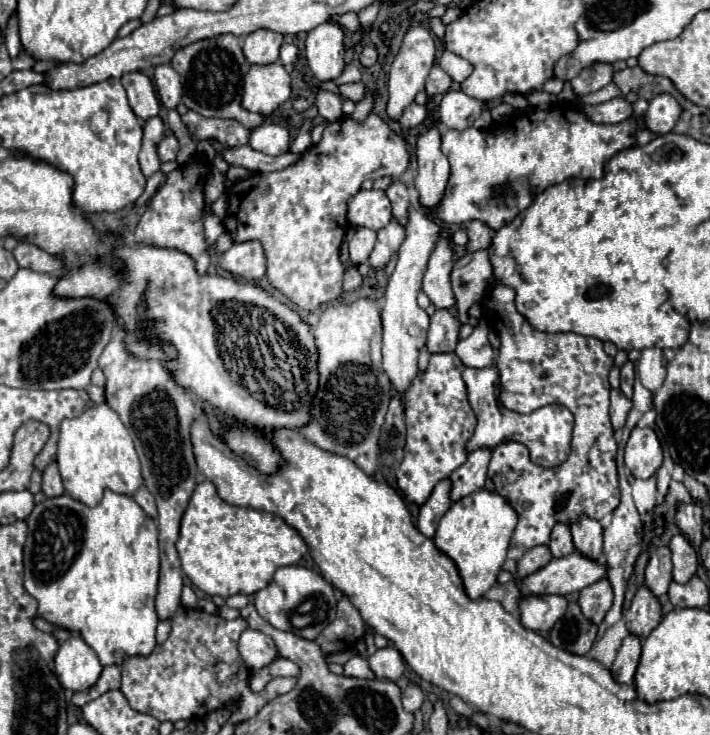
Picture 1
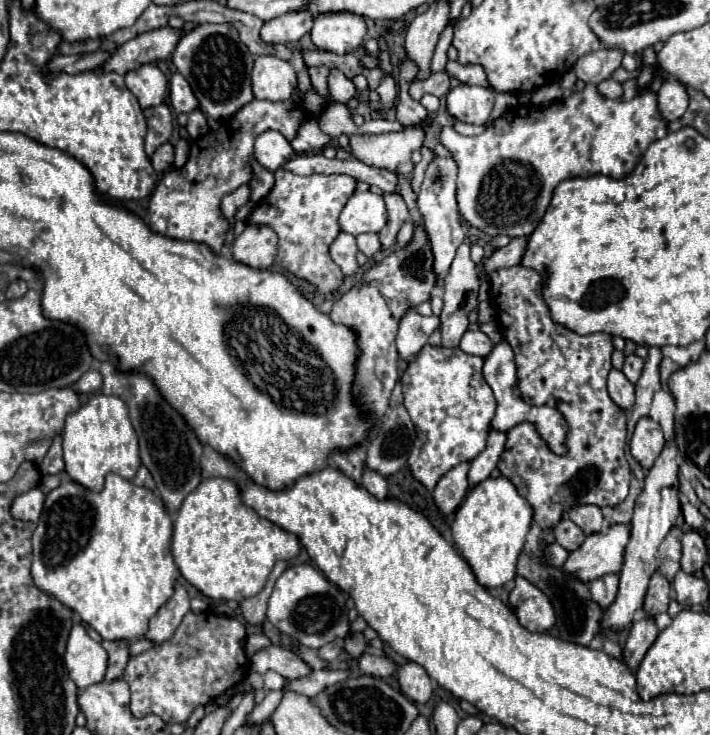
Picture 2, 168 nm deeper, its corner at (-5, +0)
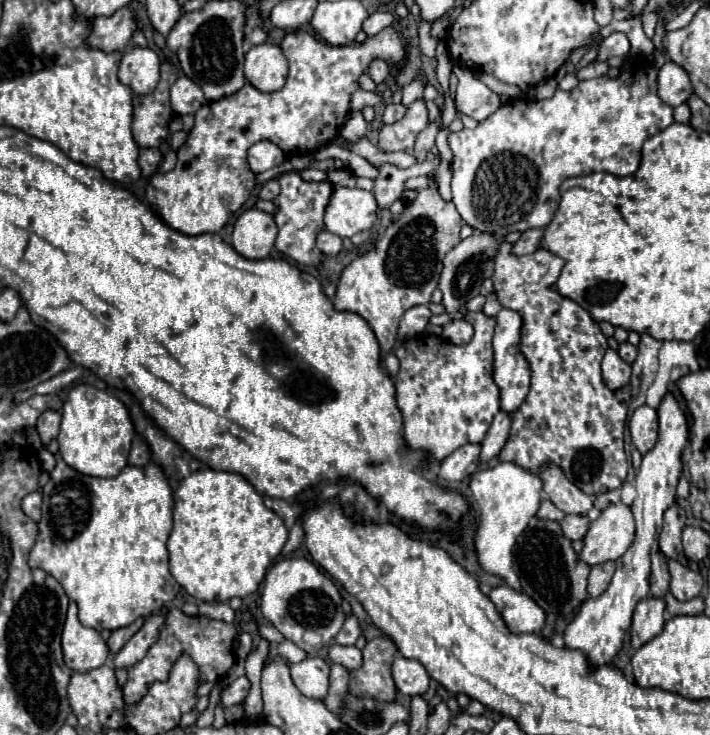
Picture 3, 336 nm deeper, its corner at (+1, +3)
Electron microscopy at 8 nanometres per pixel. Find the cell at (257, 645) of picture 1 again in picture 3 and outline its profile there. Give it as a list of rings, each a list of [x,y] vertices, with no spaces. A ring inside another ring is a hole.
[[[307,657],[291,665],[291,677],[297,689],[309,699],[323,701],[329,691],[329,663],[321,657]]]

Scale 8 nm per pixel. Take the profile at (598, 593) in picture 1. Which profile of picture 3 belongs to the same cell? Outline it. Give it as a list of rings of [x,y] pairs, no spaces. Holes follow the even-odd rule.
[[[607,561],[607,563],[593,565],[591,567],[591,573],[589,573],[587,593],[591,597],[599,597],[607,589],[607,583],[611,581],[611,575],[613,573],[615,573],[615,561]]]

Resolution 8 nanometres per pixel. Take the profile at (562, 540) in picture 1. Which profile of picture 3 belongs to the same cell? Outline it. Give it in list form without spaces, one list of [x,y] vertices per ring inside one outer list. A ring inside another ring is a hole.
[[[567,515],[561,521],[563,527],[563,535],[567,535],[567,539],[575,541],[575,539],[583,539],[587,535],[587,529],[591,525],[591,519],[587,515]]]

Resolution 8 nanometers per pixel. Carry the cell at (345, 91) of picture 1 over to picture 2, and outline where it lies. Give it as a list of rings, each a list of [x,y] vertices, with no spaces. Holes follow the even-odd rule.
[[[388,75],[376,89],[380,96],[381,103],[388,109],[394,105],[395,95],[398,96],[397,84],[395,86],[395,79]]]

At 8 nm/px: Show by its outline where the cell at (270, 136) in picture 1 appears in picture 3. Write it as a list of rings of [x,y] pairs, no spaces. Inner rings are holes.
[[[259,141],[249,149],[249,169],[257,175],[285,161],[285,153],[275,143]]]

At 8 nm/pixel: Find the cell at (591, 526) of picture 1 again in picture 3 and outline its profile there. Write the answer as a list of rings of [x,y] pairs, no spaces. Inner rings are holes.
[[[557,465],[543,467],[539,475],[545,483],[543,491],[561,511],[573,515],[587,515],[587,511],[593,507],[593,497],[573,485]]]

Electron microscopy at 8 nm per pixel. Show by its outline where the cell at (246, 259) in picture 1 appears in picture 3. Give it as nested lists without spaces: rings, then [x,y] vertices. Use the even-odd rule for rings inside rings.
[[[247,209],[235,221],[231,245],[247,259],[267,259],[277,239],[275,219],[259,209]]]

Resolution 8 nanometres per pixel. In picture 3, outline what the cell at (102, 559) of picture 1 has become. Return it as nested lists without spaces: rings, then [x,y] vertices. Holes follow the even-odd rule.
[[[59,461],[57,467],[53,469],[51,473],[51,479],[49,483],[43,487],[43,517],[39,521],[39,537],[37,537],[37,543],[35,547],[31,549],[29,553],[29,565],[31,567],[39,567],[43,571],[47,571],[49,575],[53,575],[65,589],[67,597],[77,601],[79,605],[79,621],[87,627],[95,627],[95,629],[119,629],[119,627],[127,627],[131,625],[137,617],[141,615],[151,615],[151,613],[157,613],[159,607],[163,607],[165,603],[173,601],[173,597],[179,593],[179,583],[173,579],[171,571],[169,571],[169,553],[167,553],[167,539],[169,539],[169,533],[173,529],[173,489],[169,485],[169,479],[165,475],[165,471],[157,465],[157,463],[147,463],[145,467],[133,467],[133,465],[127,465],[117,477],[111,477],[111,479],[101,479],[101,477],[89,477],[89,475],[83,475],[75,469],[71,469],[65,461]]]

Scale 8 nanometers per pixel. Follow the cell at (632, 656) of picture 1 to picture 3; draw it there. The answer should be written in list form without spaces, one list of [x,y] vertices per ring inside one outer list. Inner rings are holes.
[[[657,597],[641,599],[633,613],[633,625],[631,625],[631,645],[633,649],[639,649],[653,637],[661,633],[665,625],[665,601]]]

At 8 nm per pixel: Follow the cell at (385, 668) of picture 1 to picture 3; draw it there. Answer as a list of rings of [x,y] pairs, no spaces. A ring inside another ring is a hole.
[[[337,643],[329,647],[329,659],[331,659],[331,663],[339,663],[349,671],[359,669],[363,663],[361,651],[357,647],[345,647],[345,645],[337,645]]]

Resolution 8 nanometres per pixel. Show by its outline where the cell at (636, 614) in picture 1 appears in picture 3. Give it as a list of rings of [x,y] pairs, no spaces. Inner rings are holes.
[[[661,551],[655,553],[653,557],[653,565],[651,565],[651,595],[653,597],[663,597],[669,589],[669,569],[663,557],[665,555]]]

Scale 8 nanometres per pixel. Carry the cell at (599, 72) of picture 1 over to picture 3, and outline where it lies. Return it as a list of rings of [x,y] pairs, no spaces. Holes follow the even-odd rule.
[[[611,33],[607,39],[603,39],[599,47],[599,57],[597,61],[607,61],[609,57],[617,55],[623,57],[629,53],[629,39],[625,33]]]

